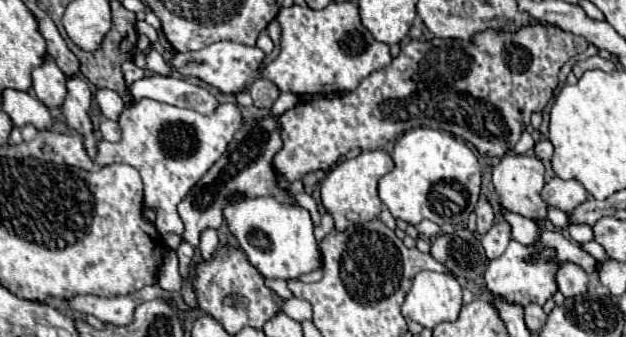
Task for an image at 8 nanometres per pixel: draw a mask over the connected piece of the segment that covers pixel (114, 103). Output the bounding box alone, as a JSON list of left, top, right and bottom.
[95,88,125,120]

